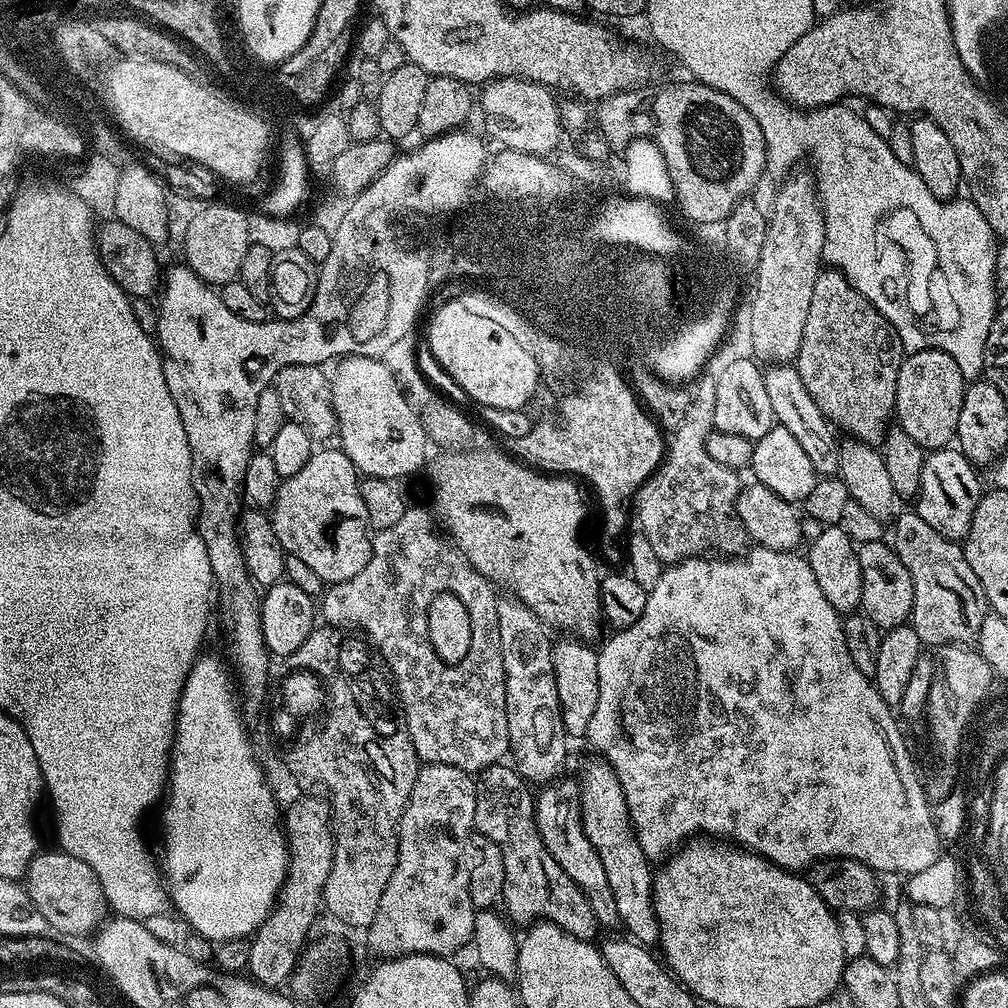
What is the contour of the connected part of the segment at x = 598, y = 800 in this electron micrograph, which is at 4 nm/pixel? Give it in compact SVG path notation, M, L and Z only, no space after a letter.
M603 758L592 759L596 760L586 761L584 769L581 770L580 776L578 775L580 821L586 830L586 838L590 838L590 844L594 846L594 850L598 850L598 856L602 858L606 879L610 881L610 894L614 894L623 931L631 939L638 940L645 946L652 946L660 938L652 905L654 868L632 828L624 791L614 770Z

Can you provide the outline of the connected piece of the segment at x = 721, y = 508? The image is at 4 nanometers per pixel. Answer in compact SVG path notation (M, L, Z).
M708 384L693 396L690 414L671 429L672 440L670 436L664 450L664 459L636 491L634 497L636 520L640 523L637 524L639 531L643 532L646 538L650 538L654 554L658 554L658 558L666 566L689 560L692 556L736 554L746 544L744 526L736 509L736 499L742 489L742 481L736 477L739 476L737 469L721 466L719 462L714 462L714 458L710 458L710 454L706 454L706 438L714 431L713 422L714 394L712 385Z

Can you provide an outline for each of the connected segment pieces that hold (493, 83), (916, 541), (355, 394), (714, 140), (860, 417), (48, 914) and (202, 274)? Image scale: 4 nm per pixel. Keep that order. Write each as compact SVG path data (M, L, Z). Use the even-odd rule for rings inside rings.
M503 76L489 81L481 92L486 128L501 147L543 156L559 147L563 129L559 118L559 101L551 89L514 76Z
M915 510L897 518L896 525L890 528L890 543L902 566L910 570L914 582L910 626L918 634L921 645L967 645L975 641L980 635L988 599L978 582L978 574L974 574L970 562L966 562L963 547L957 541L943 537Z
M346 356L339 361L336 373L331 373L332 406L336 415L338 439L342 450L350 458L357 473L373 476L379 480L399 481L399 476L412 476L424 464L428 456L430 439L422 430L421 423L410 410L394 374L387 368L382 359L374 356Z
M683 78L684 80L676 80L673 84L656 84L653 88L644 88L648 86L637 86L627 88L624 92L619 92L613 96L607 96L605 100L599 101L594 108L594 124L597 129L605 136L606 142L612 150L624 150L632 140L638 138L652 140L656 144L658 150L661 151L662 158L665 159L666 166L669 168L669 176L675 188L675 203L680 203L680 212L688 220L693 220L693 225L700 225L702 222L718 222L725 221L731 214L736 204L740 200L745 199L756 188L756 183L760 180L760 175L766 172L768 168L768 155L766 154L766 144L764 135L762 134L762 126L758 126L758 122L754 122L754 118L750 114L750 110L746 110L734 98L730 98L730 94L726 94L717 88L711 88L700 83L695 78Z
M821 270L814 282L810 310L806 310L802 346L794 365L806 390L829 423L849 437L873 446L883 445L884 433L888 431L896 410L896 387L901 359L900 338L892 329L891 322L842 273Z
M41 850L30 862L27 872L22 877L28 889L28 897L31 898L38 914L42 914L45 925L53 933L61 932L56 933L61 937L95 933L109 911L106 898L102 894L102 886L94 870L90 870L86 862L74 858L63 850L55 851Z
M212 202L203 206L190 220L184 234L184 262L200 278L213 286L233 283L238 277L242 260L251 244L248 216L234 206Z

